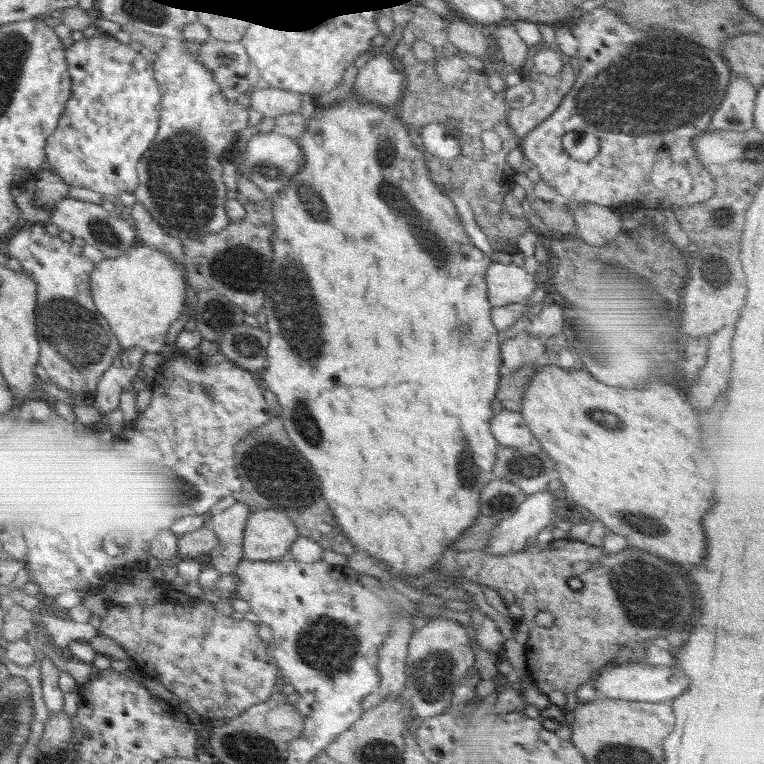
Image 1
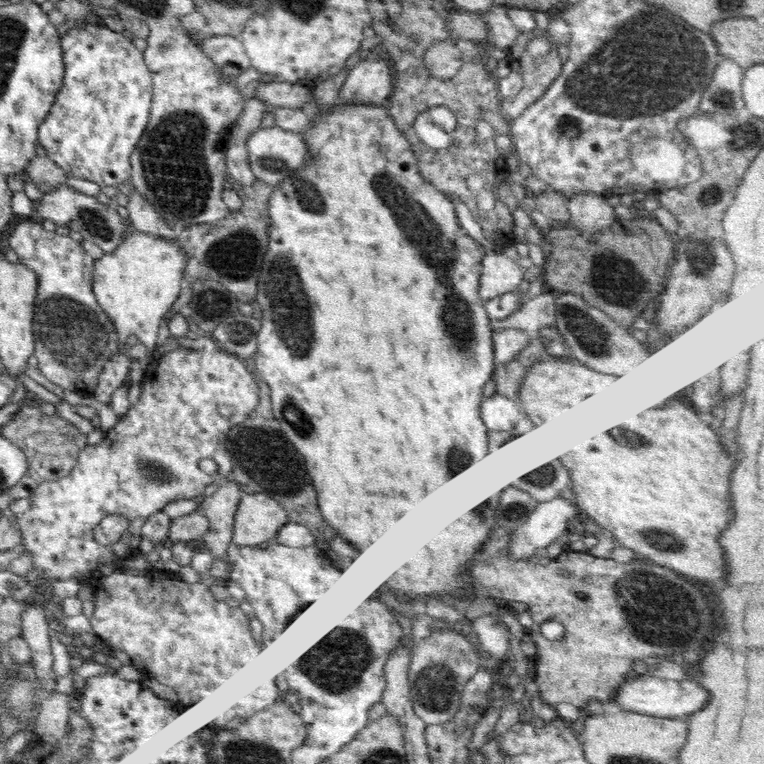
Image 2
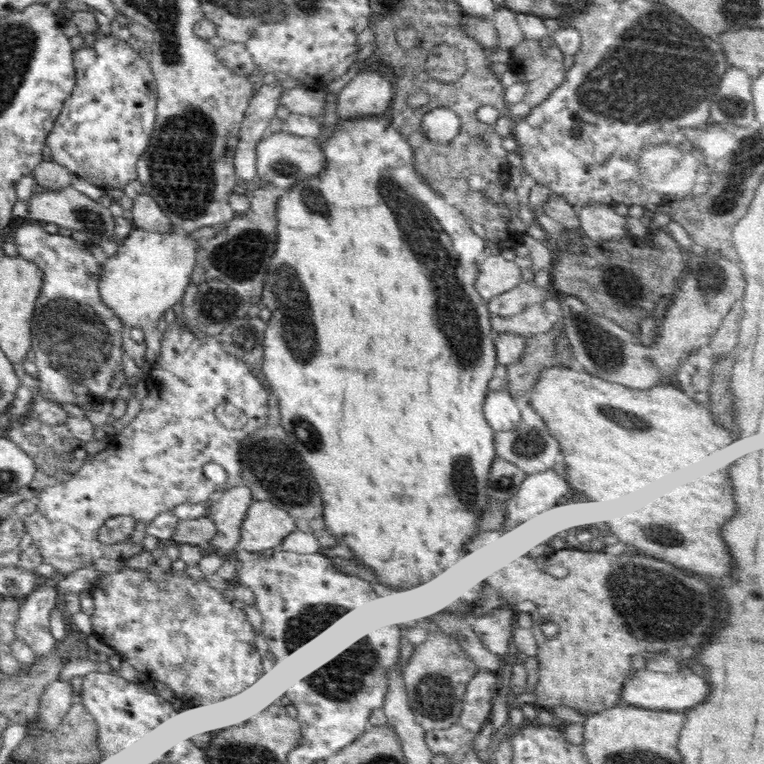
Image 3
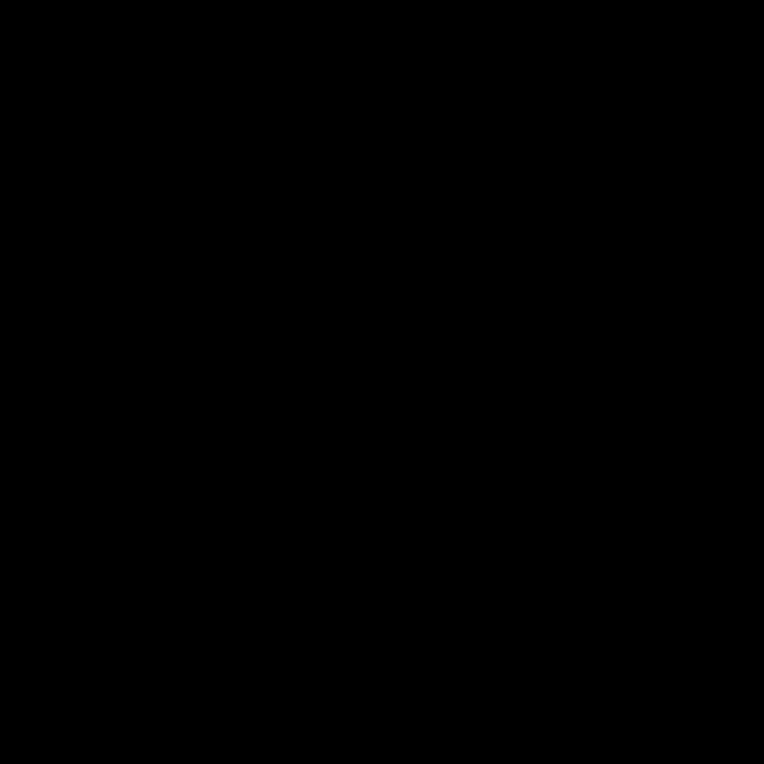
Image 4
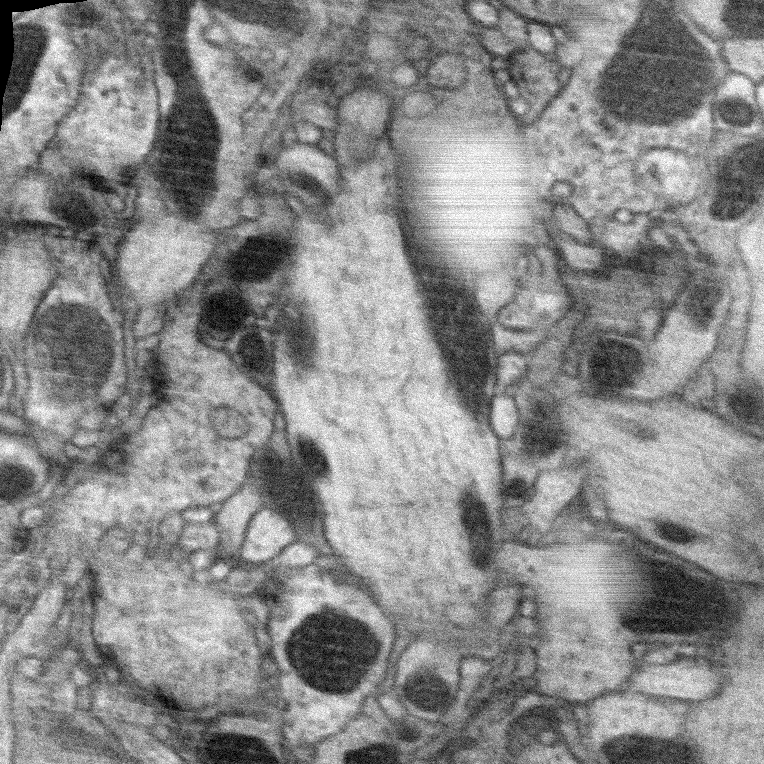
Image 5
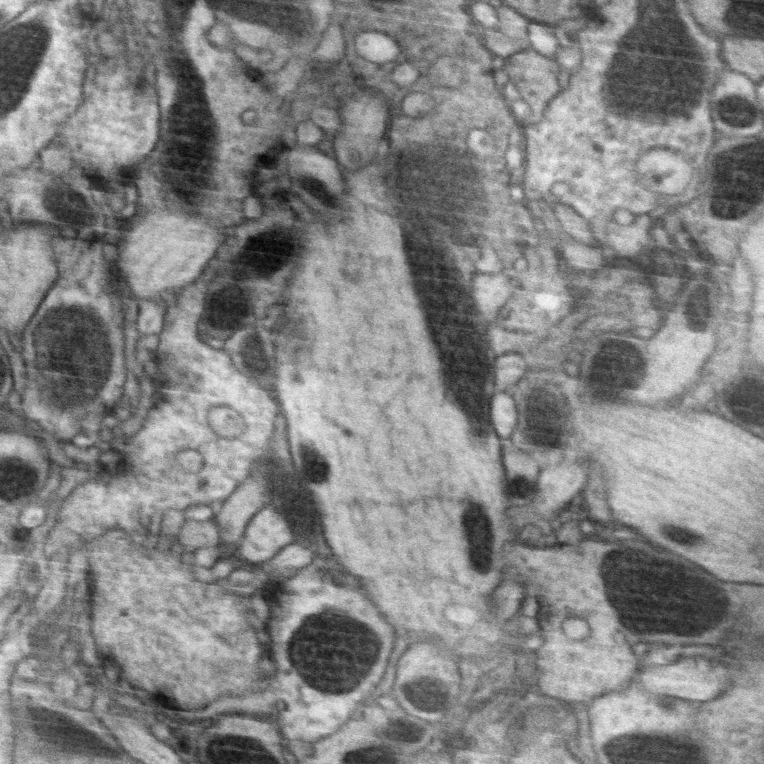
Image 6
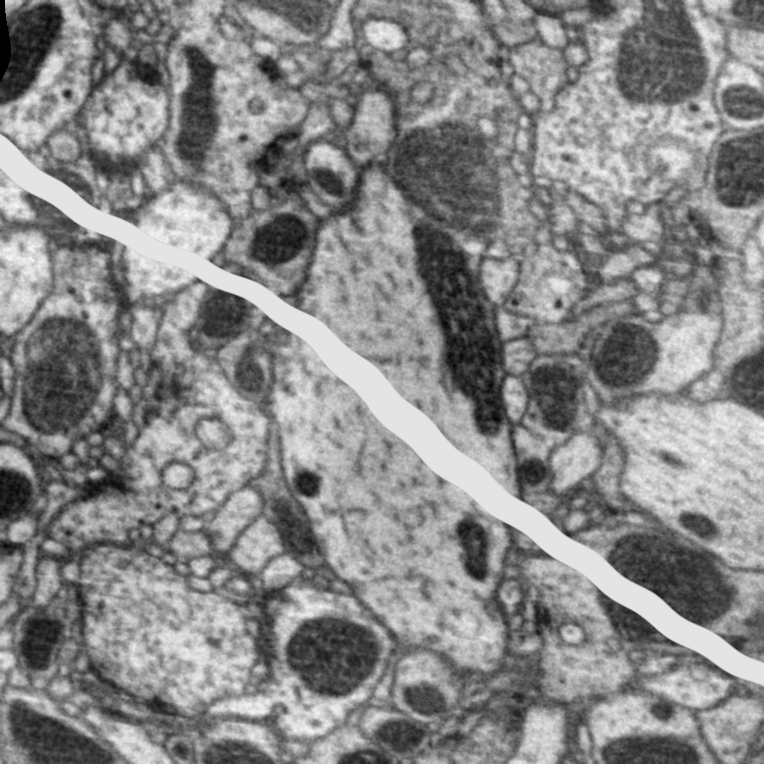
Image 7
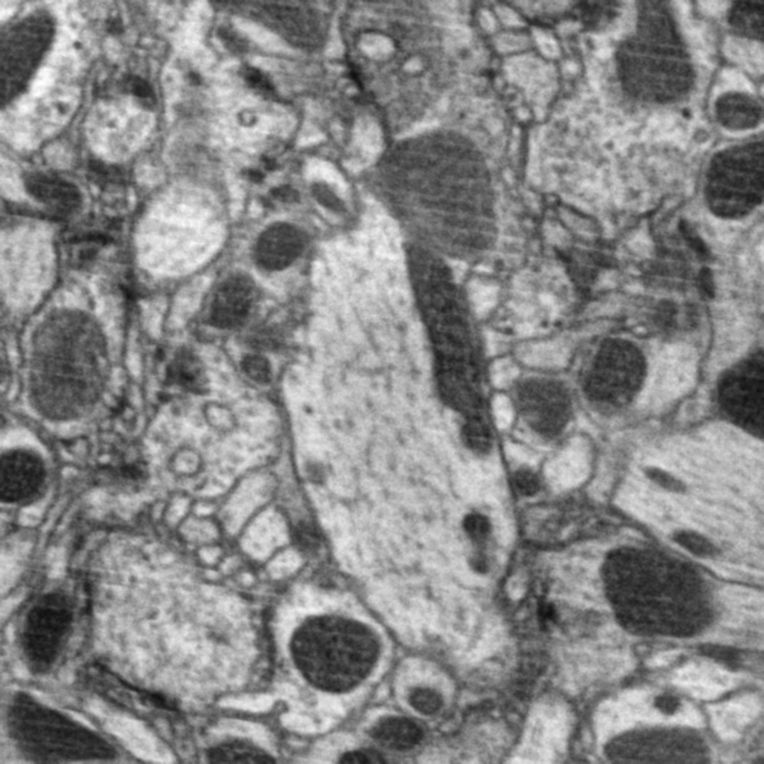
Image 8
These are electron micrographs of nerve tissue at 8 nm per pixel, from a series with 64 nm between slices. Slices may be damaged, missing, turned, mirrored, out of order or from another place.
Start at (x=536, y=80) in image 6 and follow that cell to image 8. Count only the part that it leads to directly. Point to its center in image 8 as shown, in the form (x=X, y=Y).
(x=540, y=81)

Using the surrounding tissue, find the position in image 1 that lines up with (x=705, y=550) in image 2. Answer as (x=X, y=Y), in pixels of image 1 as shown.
(x=695, y=535)

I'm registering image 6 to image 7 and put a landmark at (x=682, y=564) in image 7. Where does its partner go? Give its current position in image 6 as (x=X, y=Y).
(x=673, y=577)

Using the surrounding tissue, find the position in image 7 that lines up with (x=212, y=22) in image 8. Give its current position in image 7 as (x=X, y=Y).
(x=221, y=9)

